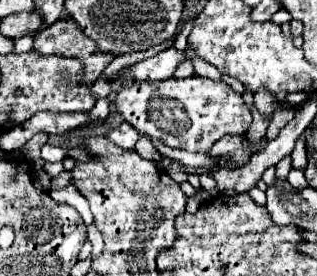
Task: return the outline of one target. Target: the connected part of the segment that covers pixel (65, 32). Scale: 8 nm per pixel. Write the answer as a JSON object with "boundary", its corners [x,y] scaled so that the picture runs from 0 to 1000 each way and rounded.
{"boundary":[[[199,62],[161,98],[136,98],[104,141],[104,185],[123,199],[174,192],[249,214],[262,228],[262,301],[274,308],[293,301],[356,214],[356,199],[319,192],[300,149],[281,141],[224,62]]]}

